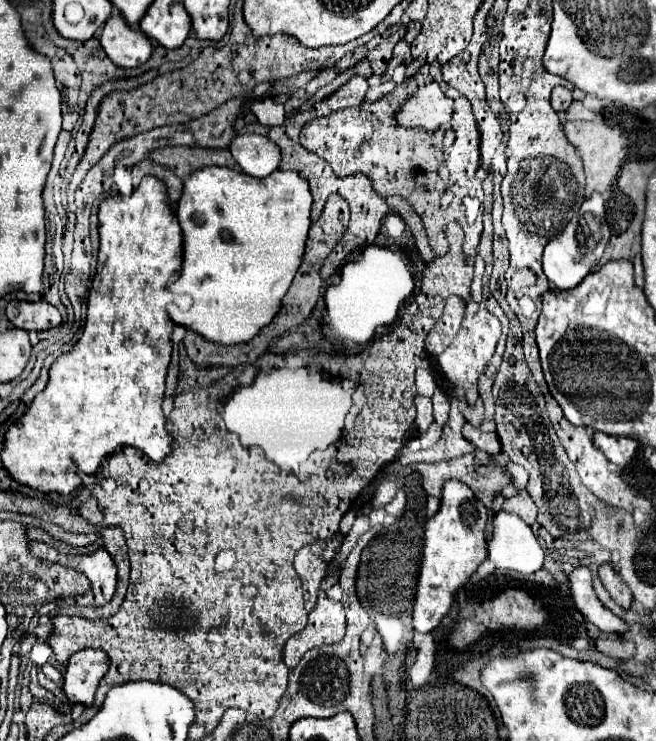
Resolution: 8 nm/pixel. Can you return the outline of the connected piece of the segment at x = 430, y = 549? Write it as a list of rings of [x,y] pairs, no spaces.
[[[448,479],[442,487],[442,505],[434,517],[426,521],[422,559],[418,571],[418,583],[414,593],[414,631],[430,633],[450,613],[454,593],[470,579],[478,565],[486,559],[486,521],[488,509],[458,479]]]

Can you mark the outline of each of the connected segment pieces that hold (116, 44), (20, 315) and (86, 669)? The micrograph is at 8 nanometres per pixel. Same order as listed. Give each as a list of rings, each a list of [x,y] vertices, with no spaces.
[[[112,15],[104,23],[100,45],[118,67],[126,69],[142,65],[152,55],[152,41],[138,27],[126,27],[118,15]]]
[[[10,301],[6,305],[6,315],[14,327],[24,331],[48,331],[62,321],[58,309],[46,301]]]
[[[82,649],[68,661],[64,673],[64,693],[72,703],[92,705],[100,679],[108,671],[108,655],[100,649]]]

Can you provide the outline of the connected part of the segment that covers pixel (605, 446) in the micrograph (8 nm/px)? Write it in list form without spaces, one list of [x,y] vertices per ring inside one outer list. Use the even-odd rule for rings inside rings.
[[[594,433],[594,441],[596,445],[602,447],[604,455],[618,467],[626,467],[638,449],[638,443],[630,437],[612,437],[606,433]]]

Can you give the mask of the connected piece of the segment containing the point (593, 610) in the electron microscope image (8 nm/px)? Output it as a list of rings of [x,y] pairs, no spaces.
[[[576,567],[572,573],[568,573],[568,579],[570,579],[572,599],[578,611],[582,611],[582,615],[590,623],[614,635],[624,635],[628,631],[628,623],[620,619],[616,613],[612,613],[610,609],[606,609],[602,601],[598,599],[594,585],[592,585],[592,573],[588,567]]]

